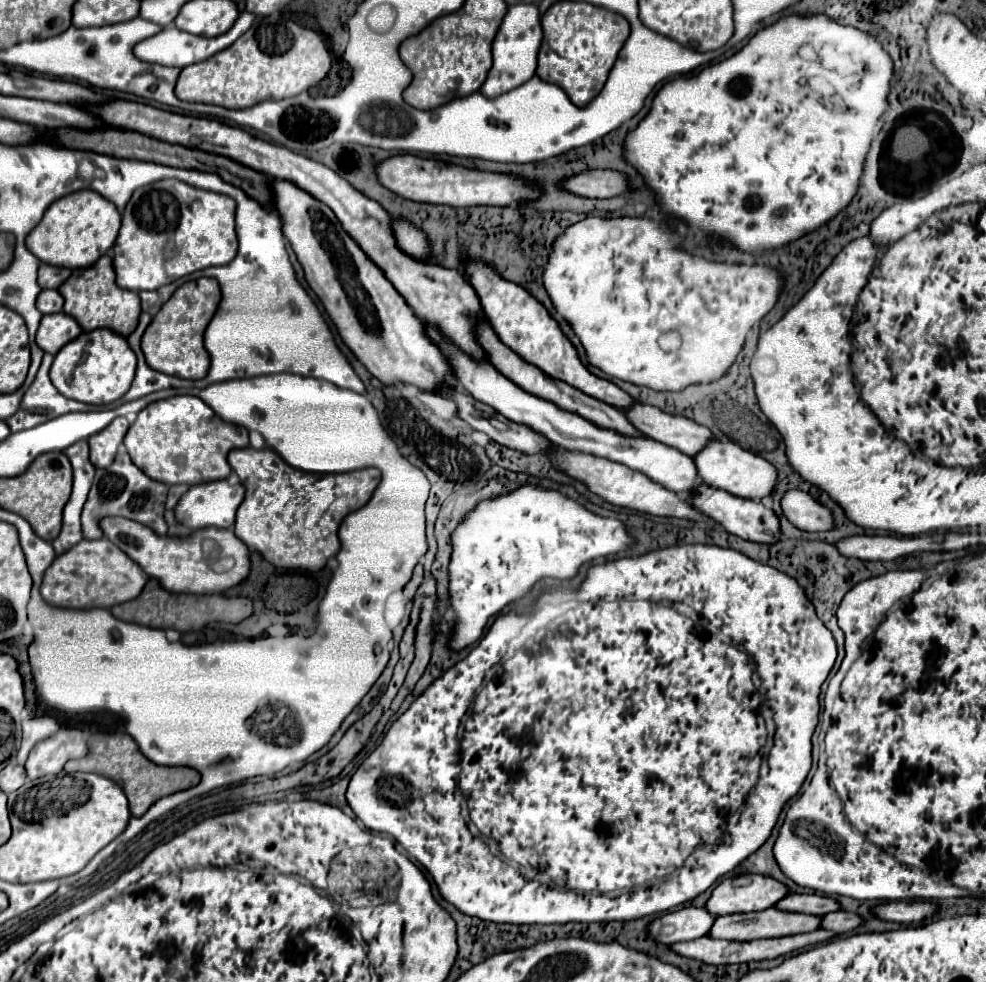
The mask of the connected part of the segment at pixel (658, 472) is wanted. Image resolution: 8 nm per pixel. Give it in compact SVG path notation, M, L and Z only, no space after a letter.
M427 328L427 332L429 332L429 336L433 336L433 342L439 344L439 348L443 348L445 356L449 356L449 360L453 360L453 364L457 364L457 380L461 380L461 386L473 398L477 398L483 404L489 404L491 408L501 412L505 418L531 426L533 430L537 430L539 434L549 438L553 444L557 444L559 448L565 448L569 452L593 454L593 456L607 458L611 462L619 462L623 466L629 466L631 470L639 470L645 476L649 476L653 482L669 488L671 492L689 494L697 486L695 464L683 452L679 452L671 446L665 446L665 444L661 444L653 438L647 438L647 436L625 436L625 434L613 432L611 428L601 428L601 426L597 426L597 424L593 424L593 422L589 422L573 412L561 410L557 404L551 404L549 400L539 398L535 394L529 394L523 388L517 388L517 384L507 380L499 370L495 370L495 366L471 362L469 356L461 356L457 352L457 348L445 346L441 336L437 336L437 328Z

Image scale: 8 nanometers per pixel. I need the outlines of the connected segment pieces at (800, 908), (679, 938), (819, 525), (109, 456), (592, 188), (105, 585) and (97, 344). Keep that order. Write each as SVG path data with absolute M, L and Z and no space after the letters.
M787 894L775 904L777 910L785 912L801 912L801 914L813 914L813 916L823 916L827 912L839 910L837 900L827 898L827 896L817 896L817 894Z
M681 908L675 912L667 912L661 918L655 918L649 924L647 936L661 944L675 944L675 942L685 942L685 940L695 940L701 938L709 932L713 924L713 916L705 908Z
M787 490L781 498L781 510L783 516L799 530L823 532L833 528L831 512L803 490Z
M115 418L105 430L89 436L89 458L91 458L91 464L95 468L107 468L113 458L115 458L115 452L119 448L119 444L123 442L123 436L129 428L129 422L125 418Z
M587 170L561 180L559 188L583 198L611 198L627 192L627 182L615 170Z
M83 538L71 550L57 556L53 564L45 570L41 596L49 604L61 608L111 608L115 604L137 598L147 580L149 576L141 570L141 566L133 562L123 550L113 546L107 538Z
M97 328L93 332L83 332L65 344L55 354L49 376L53 386L67 398L87 404L109 404L129 390L135 376L135 364L135 354L123 336L107 328Z

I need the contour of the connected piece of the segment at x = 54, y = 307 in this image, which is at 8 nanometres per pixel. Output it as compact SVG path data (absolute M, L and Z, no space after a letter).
M43 290L37 296L37 310L41 314L53 314L53 312L61 312L63 308L63 298L57 290Z

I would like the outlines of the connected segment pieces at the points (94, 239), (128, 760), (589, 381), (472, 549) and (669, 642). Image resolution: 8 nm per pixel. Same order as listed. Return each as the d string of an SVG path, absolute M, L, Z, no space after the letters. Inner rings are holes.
M77 190L55 200L43 214L39 226L27 236L27 248L41 260L65 268L89 268L117 240L121 214L115 204L95 190Z
M93 734L89 738L89 752L81 760L71 760L65 772L95 772L101 774L125 790L133 816L143 816L159 798L187 790L199 782L195 768L183 766L157 766L147 760L129 734Z
M469 262L467 274L471 276L471 286L481 296L481 304L485 304L485 316L489 316L491 328L497 332L499 340L505 346L509 346L513 352L517 352L523 360L527 360L529 364L535 364L545 374L549 374L557 380L563 380L593 398L613 404L615 408L623 410L635 402L629 394L625 394L613 382L603 380L587 370L587 366L579 360L577 348L565 336L565 332L561 330L557 320L553 320L549 316L547 308L539 300L535 300L529 292L525 292L525 288L521 288L517 284L509 284L507 280L497 276L497 272L493 272L493 268L489 268L485 264Z
M523 484L469 510L453 530L451 544L449 606L453 610L453 628L447 646L451 652L459 652L481 638L493 612L505 610L531 592L531 576L569 581L585 562L629 552L637 538L629 534L621 520L601 518L563 492ZM541 550L545 550L545 556L541 556Z
M683 544L683 546L677 546L677 548L667 548L667 550L649 552L649 554L639 556L639 558L619 558L619 560L615 560L615 562L607 562L605 566L595 566L595 568L588 570L585 579L578 589L559 588L555 591L551 590L543 593L538 601L530 606L530 609L527 610L526 613L520 615L515 611L510 611L508 613L501 612L498 614L493 626L489 628L489 632L487 632L487 634L483 636L483 640L469 652L469 656L467 656L465 660L461 660L459 664L455 664L453 668L449 668L439 680L435 680L435 682L433 682L433 684L431 684L431 686L429 686L429 688L411 704L411 708L409 708L409 710L407 710L407 712L389 728L389 732L383 736L383 742L377 746L377 750L373 750L373 752L369 754L369 758L359 766L359 770L351 776L351 782L349 782L349 788L347 788L347 802L349 802L351 810L355 812L355 816L365 824L365 828L369 828L369 830L373 830L373 832L391 834L391 836L393 836L393 838L395 838L395 840L397 840L397 842L399 842L415 860L419 860L419 862L429 870L429 874L433 876L433 880L435 880L435 884L437 884L441 896L443 896L447 902L451 902L453 906L457 906L457 908L459 908L463 914L467 914L467 916L477 916L477 918L481 918L481 920L499 922L499 924L505 924L505 922L507 922L507 924L565 924L565 922L635 920L635 918L641 918L641 916L667 912L667 910L671 910L671 908L675 908L675 906L679 906L679 904L683 904L683 902L687 902L687 900L693 900L693 898L699 896L701 892L705 892L719 876L731 872L737 864L741 864L749 854L753 854L753 852L769 838L769 834L771 834L771 830L773 830L773 826L775 826L775 822L777 822L777 818L779 818L781 808L785 806L785 802L787 802L791 796L795 796L795 794L799 792L801 784L805 782L805 778L807 778L807 774L809 774L809 768L811 768L811 746L813 746L813 744L811 744L811 736L813 736L813 730L815 730L815 726L817 726L817 714L819 714L819 690L821 690L821 684L823 684L823 682L827 680L827 676L831 674L833 664L835 664L835 658L837 658L837 650L835 650L833 634L831 634L831 632L823 626L823 622L817 618L815 608L813 608L813 604L807 600L807 596L805 596L805 592L801 590L801 586L799 586L793 578L789 578L787 574L783 574L783 572L779 572L779 570L767 566L767 564L749 560L747 556L741 556L739 552L733 552L733 550L725 550L725 548L717 548L717 546L703 546L703 544ZM673 602L689 604L689 606L695 608L695 612L697 612L701 618L719 624L719 626L731 636L731 642L733 642L733 644L723 644L719 638L715 638L713 634L709 634L709 632L703 630L701 626L695 626L693 620L689 620L689 618L685 618L685 616L679 616L679 614L671 608ZM509 643L523 643L523 650L519 650L513 658L509 658L509 660L505 662L503 670L501 670L501 680L493 680L493 682L485 684L485 688L481 690L481 696L477 696L477 700L475 700L475 694L477 694L477 690L481 688L481 682L483 682L483 678L485 678L485 672L489 672L489 670L503 658L503 650L507 650L507 644ZM749 656L751 656L753 662L755 662L757 678L759 678L761 686L765 688L766 707L773 711L773 722L775 722L773 746L771 746L771 752L769 752L769 756L767 756L769 770L767 770L767 774L763 774L763 776L761 776L761 772L757 772L757 768L761 768L761 748L763 748L765 742L767 742L767 730L765 730L763 718L761 718L761 714L759 714L759 702L761 702L761 698L753 698L755 686L753 686L753 680L751 680L753 670L751 670L751 664L749 664ZM473 700L475 700L475 710L471 712L471 716L469 716L467 722L465 722L463 738L461 738L461 744L459 744L457 732L459 732L461 720L463 720L463 716L465 716L465 712L469 710L469 706L471 706ZM461 790L463 790L463 792L467 794L467 798L469 798L471 820L477 824L477 828L479 828L481 832L487 832L489 836L493 836L493 838L499 842L501 852L503 852L507 858L511 858L511 860L525 860L525 864L521 864L521 866L533 866L533 868L537 868L537 870L541 870L541 872L547 872L547 874L555 880L557 888L551 888L551 886L547 886L547 884L543 884L543 882L527 880L515 866L511 866L509 862L497 858L497 856L489 850L489 846L485 844L485 840L473 838L473 834L471 834L469 828L467 828L467 824L463 824L463 814L461 814L463 792L461 792ZM623 888L627 888L629 892L623 892L623 894L619 894L619 896L611 896L611 894L609 894L609 892L613 892L613 890L623 890Z

